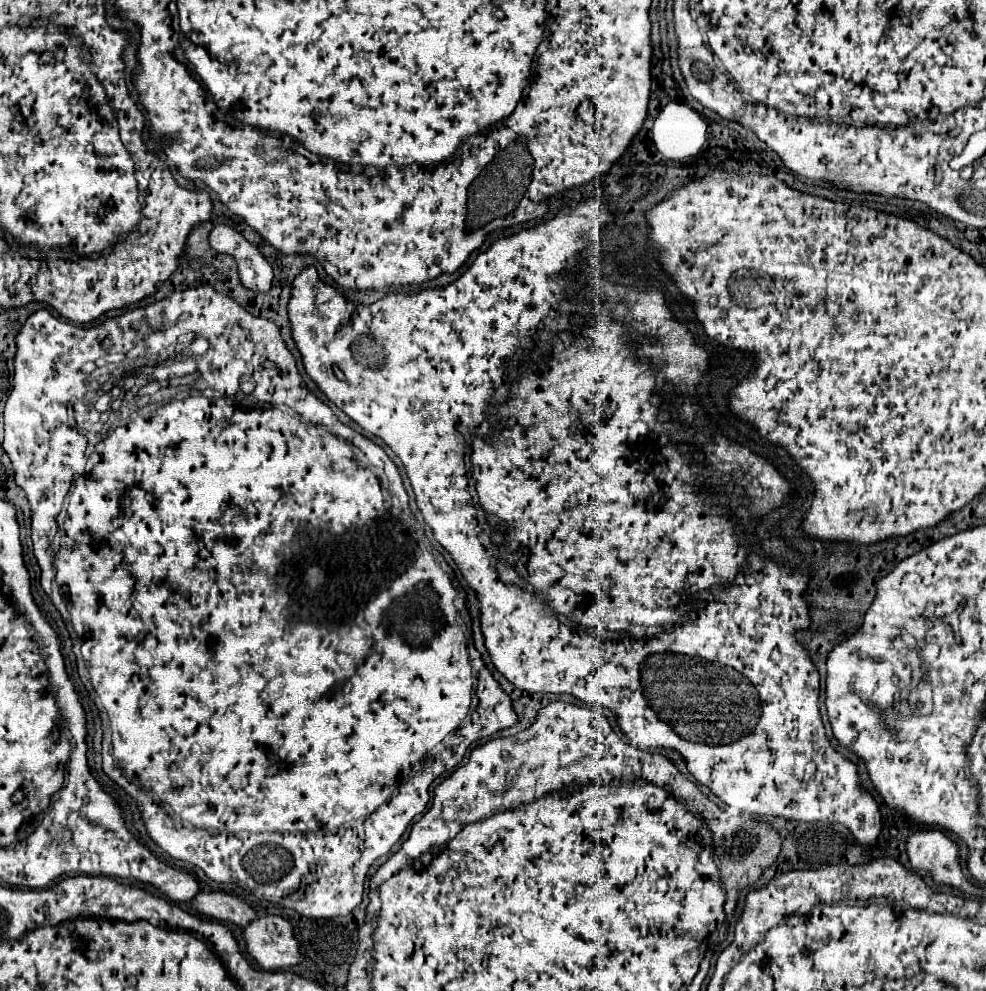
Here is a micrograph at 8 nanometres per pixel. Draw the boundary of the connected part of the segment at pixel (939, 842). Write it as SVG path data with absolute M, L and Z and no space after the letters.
M940 829L916 831L906 841L912 867L930 871L934 881L964 891L966 875L962 873L958 845Z

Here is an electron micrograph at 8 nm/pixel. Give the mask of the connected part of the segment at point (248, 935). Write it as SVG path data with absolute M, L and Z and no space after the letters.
M266 915L252 921L248 927L242 929L244 939L248 943L248 953L256 959L262 969L290 969L302 961L300 941L294 937L294 927L288 919L278 915Z

